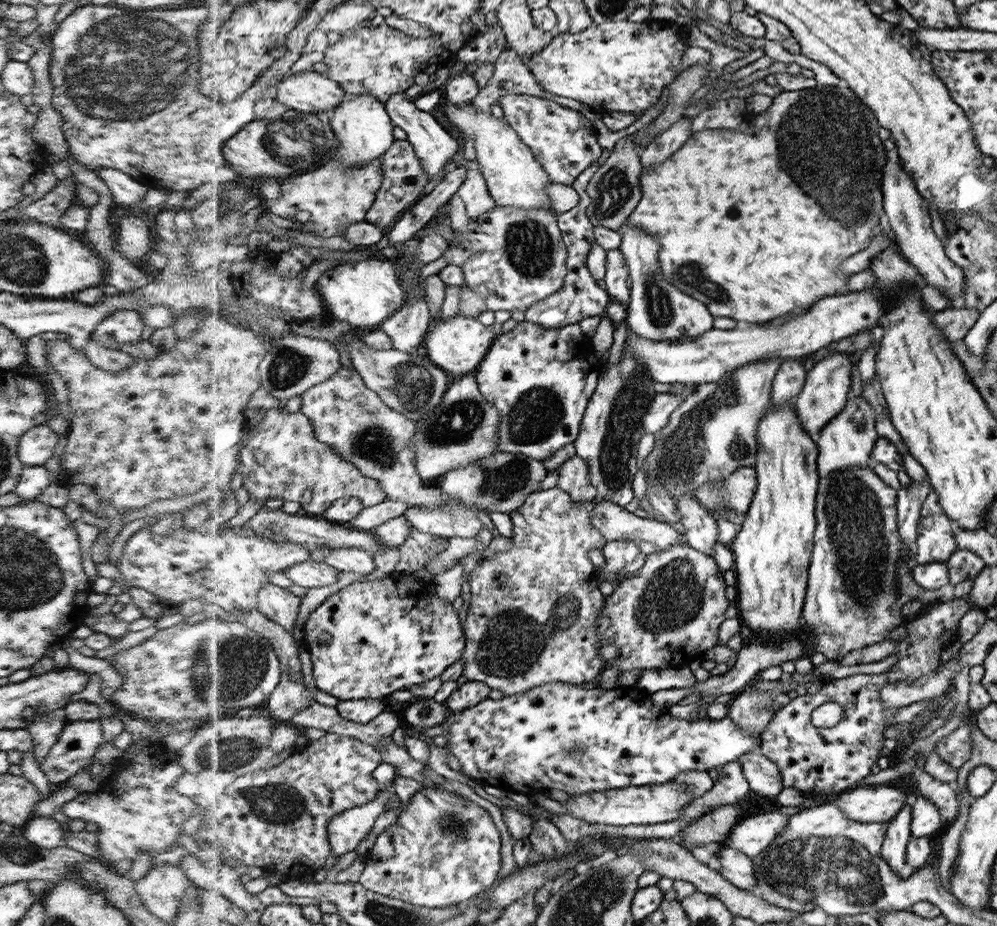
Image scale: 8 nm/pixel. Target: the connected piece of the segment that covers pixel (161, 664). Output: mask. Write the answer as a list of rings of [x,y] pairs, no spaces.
[[[204,611],[194,615],[194,622],[180,623],[177,626],[172,626],[166,630],[157,630],[156,634],[146,642],[130,649],[119,651],[114,655],[106,658],[109,664],[112,665],[118,674],[123,676],[123,685],[113,694],[113,701],[116,701],[125,711],[137,714],[139,717],[158,721],[159,724],[167,725],[172,722],[181,722],[182,720],[190,720],[191,726],[201,725],[206,720],[212,718],[228,718],[236,714],[245,714],[246,712],[266,706],[271,694],[278,688],[284,677],[284,670],[278,656],[277,650],[274,648],[273,642],[266,636],[256,632],[250,626],[242,623],[240,620],[231,619],[225,613],[219,611]]]

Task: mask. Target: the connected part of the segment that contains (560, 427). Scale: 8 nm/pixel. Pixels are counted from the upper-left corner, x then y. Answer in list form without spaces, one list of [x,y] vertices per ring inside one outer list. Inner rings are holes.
[[[522,321],[509,332],[502,333],[494,342],[493,348],[486,354],[484,360],[481,362],[480,368],[475,370],[476,382],[481,392],[481,395],[493,406],[497,408],[499,414],[499,441],[497,444],[498,451],[505,453],[520,453],[526,455],[529,459],[534,459],[539,462],[546,460],[552,453],[558,452],[560,448],[567,444],[573,444],[580,434],[582,420],[584,418],[585,410],[595,393],[597,382],[599,381],[599,374],[604,366],[604,363],[598,356],[598,351],[593,345],[590,337],[582,333],[579,323],[566,325],[563,327],[552,326],[543,327],[530,321]]]

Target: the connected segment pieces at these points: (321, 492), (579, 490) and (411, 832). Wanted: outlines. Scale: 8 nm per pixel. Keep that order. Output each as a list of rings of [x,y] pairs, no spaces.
[[[279,402],[273,408],[263,409],[263,421],[242,449],[238,471],[245,476],[245,494],[263,502],[276,498],[300,502],[309,514],[323,518],[334,502],[342,498],[360,498],[364,507],[382,505],[390,499],[381,480],[364,474],[361,467],[346,460],[337,447],[317,437],[309,415],[301,410],[288,413],[283,407],[284,402]]]
[[[578,455],[570,457],[556,471],[557,487],[572,496],[573,502],[590,501],[597,496],[596,488],[590,482],[588,463]]]
[[[437,787],[417,792],[397,818],[376,840],[368,855],[361,883],[378,894],[391,896],[418,906],[444,908],[466,904],[472,896],[490,888],[502,866],[500,834],[489,813],[474,802]]]

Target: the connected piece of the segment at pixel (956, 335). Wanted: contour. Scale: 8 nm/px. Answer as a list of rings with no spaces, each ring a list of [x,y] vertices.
[[[963,304],[957,307],[950,307],[936,312],[933,322],[940,326],[940,329],[948,335],[949,342],[963,339],[966,333],[974,326],[979,319],[980,312],[975,308],[966,308]]]

